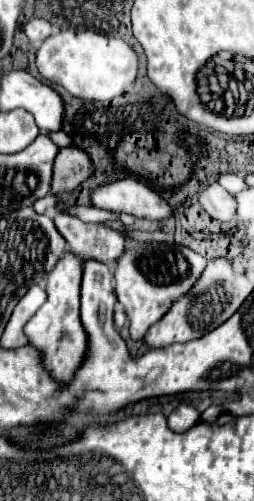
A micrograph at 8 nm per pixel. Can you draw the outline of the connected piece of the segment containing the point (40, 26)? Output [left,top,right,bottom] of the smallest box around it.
[23,18,51,48]

